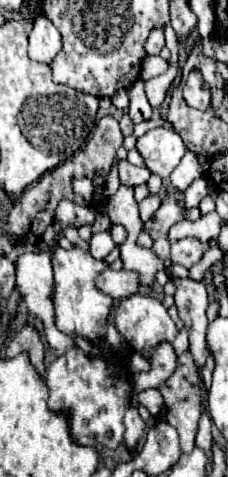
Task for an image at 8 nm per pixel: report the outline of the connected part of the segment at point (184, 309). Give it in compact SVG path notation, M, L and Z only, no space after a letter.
M173 279L175 291L175 305L183 325L189 331L189 351L195 359L199 369L205 367L207 361L207 291L201 281L191 279Z

